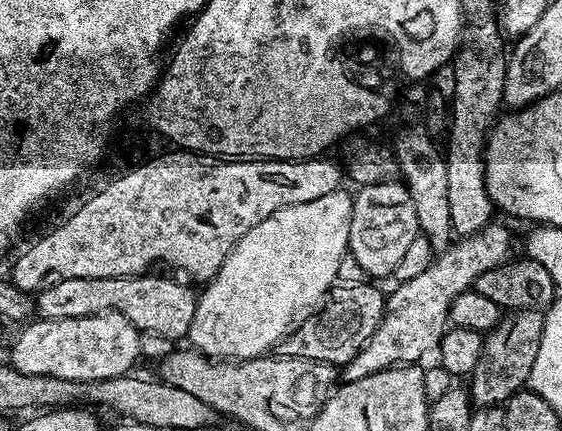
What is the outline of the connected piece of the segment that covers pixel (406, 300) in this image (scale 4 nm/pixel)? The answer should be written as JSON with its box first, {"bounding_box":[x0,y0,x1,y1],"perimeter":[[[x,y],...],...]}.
{"bounding_box":[340,220,511,382],"perimeter":[[[492,220],[483,230],[459,237],[447,250],[441,251],[420,276],[398,282],[395,290],[385,295],[386,307],[382,323],[372,332],[357,356],[343,365],[340,376],[345,382],[363,379],[372,372],[384,372],[393,366],[421,363],[425,354],[433,355],[450,326],[452,302],[473,287],[480,272],[496,268],[511,257],[510,230]]]}

